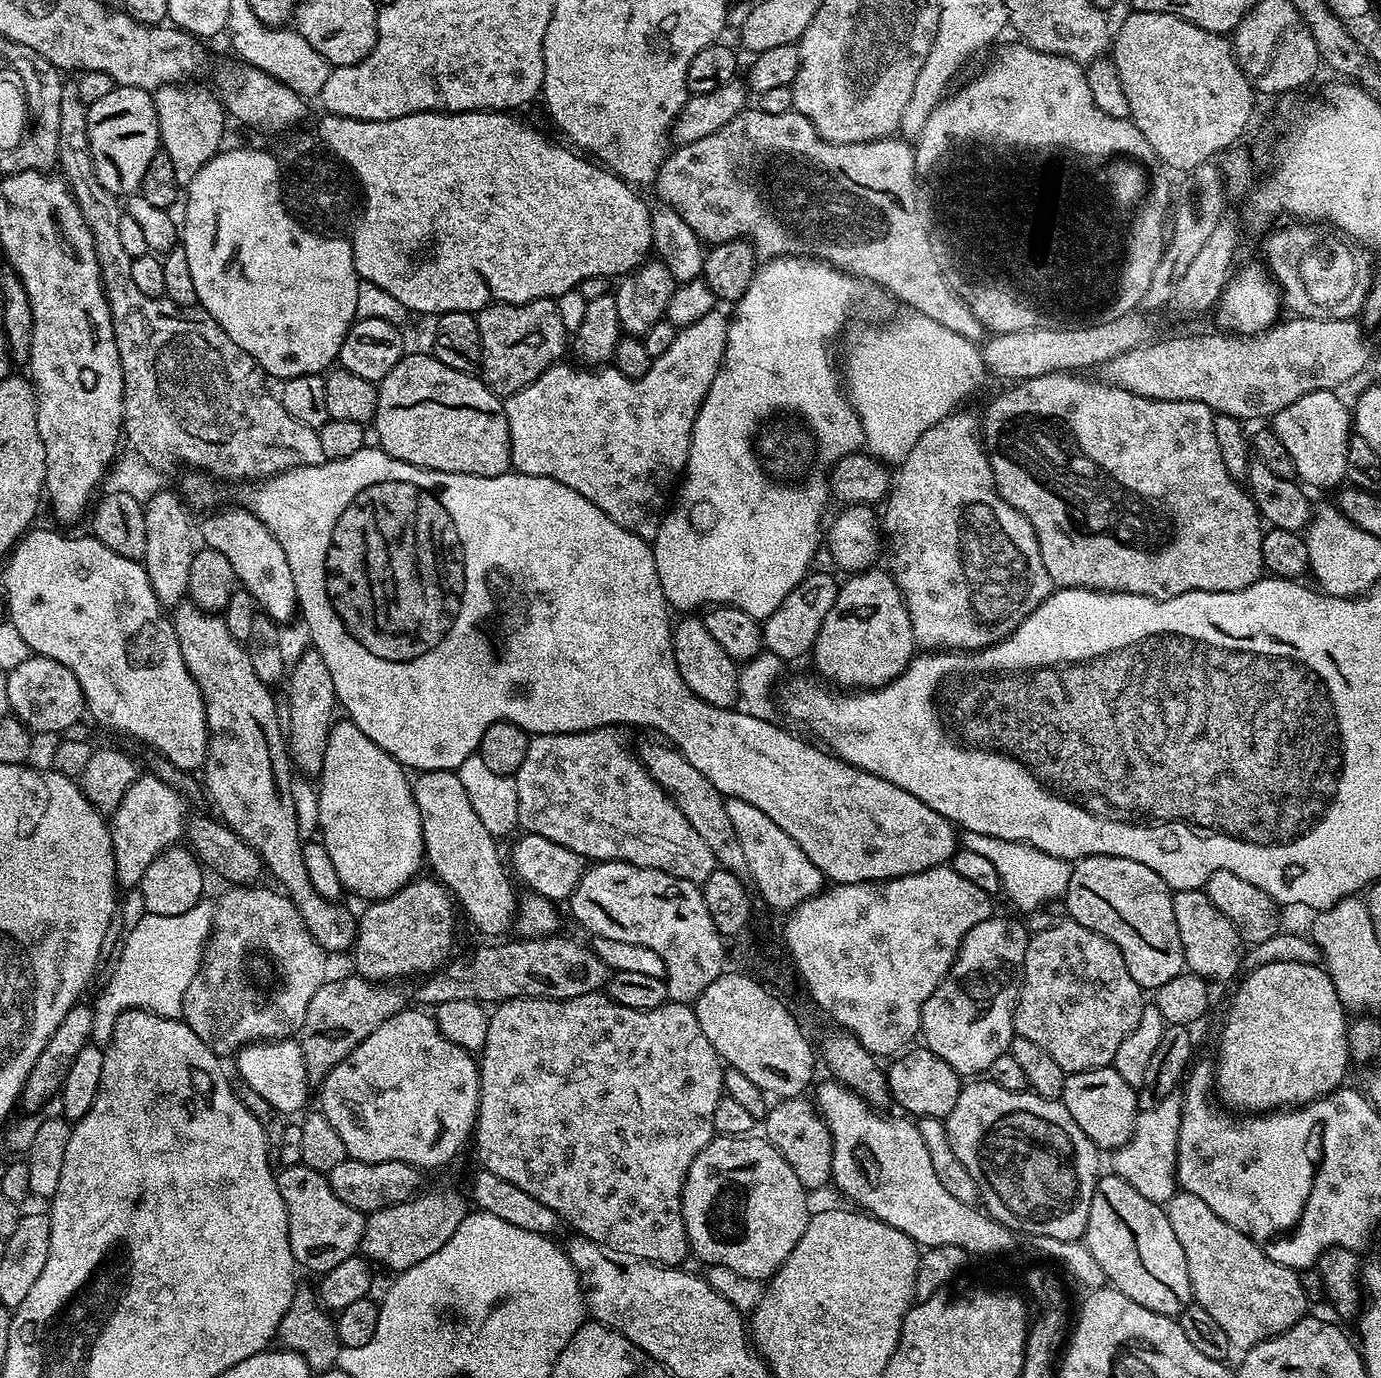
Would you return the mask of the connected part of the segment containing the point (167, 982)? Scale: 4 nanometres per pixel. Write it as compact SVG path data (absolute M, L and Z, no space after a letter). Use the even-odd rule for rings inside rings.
M201 902L186 910L186 914L177 916L141 915L141 920L129 930L120 948L120 961L104 993L94 1001L91 1043L107 1048L112 1041L116 1020L132 1008L141 1008L171 1020L183 1017L186 986L194 982L194 974L204 962L204 947L212 933L212 909L211 903Z

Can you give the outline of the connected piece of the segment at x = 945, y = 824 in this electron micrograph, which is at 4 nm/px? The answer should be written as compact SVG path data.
M365 446L358 450L356 454L346 458L338 458L337 460L325 459L323 464L291 468L278 473L276 476L267 477L249 488L252 489L248 492L246 507L248 511L254 513L263 522L266 530L270 530L270 534L274 534L274 538L278 538L278 546L282 546L282 550L286 553L286 562L290 562L290 574L294 574L294 590L298 594L299 615L306 622L306 626L310 626L312 648L318 654L322 654L322 662L326 662L326 666L330 670L330 678L334 678L334 690L336 691L339 707L341 709L344 707L348 711L345 712L347 719L351 720L354 726L358 726L358 730L362 730L362 734L366 734L366 738L370 738L370 742L382 746L382 750L386 750L386 754L393 756L404 769L411 770L416 774L429 772L430 770L457 771L462 766L462 762L466 762L466 758L477 755L482 742L482 734L486 734L486 730L490 730L490 726L494 726L494 722L502 722L503 720L517 724L525 732L538 736L542 734L566 734L567 732L589 732L595 728L610 728L630 724L634 728L653 728L654 731L661 732L665 736L663 739L669 745L674 746L677 752L683 754L686 762L690 762L690 766L694 766L694 770L698 770L698 774L704 775L710 781L710 786L714 786L714 790L721 792L728 800L741 800L742 802L750 802L750 806L758 806L758 810L762 810L762 814L766 814L766 818L770 818L770 822L778 822L778 826L782 826L782 830L786 830L786 834L790 834L790 838L794 838L794 842L798 842L798 846L806 854L806 858L810 858L810 862L814 862L814 866L818 866L818 870L824 875L825 881L831 882L833 885L871 884L873 882L893 880L899 876L918 874L922 870L947 865L958 851L958 832L952 821L942 814L930 810L930 806L926 806L926 802L914 798L914 794L910 794L910 790L902 790L902 786L894 786L894 782L886 782L886 778L878 778L866 770L855 768L853 764L847 764L839 756L832 755L823 747L817 746L815 743L812 743L813 745L807 744L800 736L791 736L786 729L779 728L776 722L772 720L754 718L749 712L743 710L719 708L694 695L690 690L690 686L686 686L686 682L682 682L682 674L678 674L678 666L672 649L672 629L674 624L671 619L668 621L670 605L668 599L664 596L662 582L658 582L658 570L654 562L651 543L638 538L638 534L618 526L618 522L614 522L614 518L602 514L602 510L598 510L598 506L594 506L594 502L590 502L590 498L582 498L582 494L578 494L578 490L570 490L570 486L562 486L562 482L554 482L554 478L527 476L515 470L503 472L501 476L475 476L474 474L450 474L449 472L439 472L429 468L419 468L418 466L410 466L410 462L402 462L398 458L386 454L384 449L379 446L373 446L373 448Z

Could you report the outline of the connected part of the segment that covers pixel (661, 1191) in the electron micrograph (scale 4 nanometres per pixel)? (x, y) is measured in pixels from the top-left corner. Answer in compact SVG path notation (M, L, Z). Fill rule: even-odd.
M599 991L599 992L591 992L591 993L590 993L590 994L582 994L582 995L581 995L581 996L579 996L579 997L578 997L578 998L570 998L570 999L569 999L569 1000L539 1000L539 999L538 999L538 998L534 998L534 997L533 997L533 996L519 996L519 997L518 997L518 998L517 998L517 1000L505 1000L505 1001L503 1001L503 1002L500 1002L500 1003L497 1003L497 1004L496 1004L496 1005L495 1005L495 1007L493 1007L493 1008L492 1008L492 1009L491 1009L491 1012L490 1012L490 1015L489 1015L489 1017L488 1017L488 1029L487 1029L487 1030L486 1030L486 1038L485 1038L485 1044L484 1044L484 1047L483 1047L483 1049L482 1049L482 1051L481 1051L481 1052L480 1052L480 1053L479 1053L479 1056L478 1056L478 1067L479 1067L479 1070L480 1070L480 1110L479 1110L479 1113L478 1113L478 1115L477 1115L477 1118L476 1118L476 1126L475 1126L475 1129L474 1129L474 1144L475 1144L475 1140L476 1140L476 1152L477 1152L477 1154L478 1154L478 1155L480 1155L480 1160L481 1160L481 1162L482 1162L482 1163L484 1163L484 1164L481 1164L481 1165L482 1165L482 1168L483 1168L483 1171L486 1171L486 1172L489 1172L489 1173L490 1173L490 1174L498 1174L498 1178L506 1178L506 1182L514 1182L514 1186L518 1186L518 1190L526 1190L526 1194L530 1194L530 1198L538 1198L538 1202L542 1202L542 1206L550 1206L550 1210L554 1210L554 1211L555 1211L555 1212L556 1212L556 1214L557 1214L557 1216L559 1216L559 1217L560 1217L560 1219L561 1219L561 1221L563 1221L563 1223L564 1223L564 1224L565 1224L565 1225L567 1225L567 1224L569 1224L569 1226L570 1226L570 1227L572 1227L572 1228L573 1228L573 1229L572 1229L572 1230L571 1230L571 1231L572 1231L572 1232L573 1232L573 1233L576 1233L576 1234L579 1234L579 1235L582 1235L582 1236L584 1236L584 1237L586 1237L586 1239L588 1239L588 1240L593 1240L593 1241L594 1241L594 1242L598 1242L598 1243L599 1243L599 1244L601 1244L601 1246L603 1246L603 1247L604 1247L604 1248L607 1248L607 1249L609 1249L609 1250L611 1250L611 1251L613 1251L613 1252L618 1252L618 1253L620 1253L620 1255L622 1255L622 1256L633 1256L633 1257L634 1257L634 1258L642 1258L642 1259L643 1259L643 1260L650 1260L650 1261L653 1261L653 1262L655 1262L655 1263L658 1263L658 1264L662 1264L662 1265L665 1265L665 1266L680 1266L680 1265L683 1265L683 1264L684 1264L684 1263L685 1263L685 1262L684 1262L684 1261L683 1261L683 1260L684 1260L684 1259L686 1259L686 1258L687 1258L687 1259L689 1259L689 1256L690 1256L690 1249L689 1249L689 1247L688 1247L688 1235L687 1235L687 1234L686 1234L686 1226L685 1226L685 1225L684 1225L684 1219L683 1219L683 1218L682 1218L682 1202L681 1202L681 1201L680 1201L680 1199L681 1199L681 1198L682 1198L682 1190L683 1190L683 1189L684 1189L684 1183L685 1183L685 1182L686 1182L686 1174L687 1174L687 1173L688 1173L688 1171L689 1171L689 1170L690 1170L690 1162L694 1162L694 1158L698 1158L698 1154L699 1154L699 1153L700 1153L700 1152L701 1152L701 1151L702 1151L702 1150L703 1150L703 1149L704 1149L704 1148L705 1148L705 1146L706 1146L706 1145L707 1145L707 1144L708 1144L708 1143L710 1143L710 1141L711 1141L711 1140L712 1140L712 1138L713 1138L713 1136L715 1136L715 1135L717 1135L717 1131L716 1131L716 1127L715 1127L715 1126L714 1126L714 1110L715 1110L715 1108L716 1108L716 1107L718 1107L718 1102L719 1102L719 1101L720 1101L720 1098L721 1098L721 1096L723 1096L723 1095L725 1095L725 1091L724 1091L724 1069L725 1069L725 1065L724 1065L724 1064L723 1064L723 1063L722 1063L722 1061L721 1061L721 1058L720 1058L720 1056L719 1056L719 1055L718 1055L718 1053L716 1053L716 1052L715 1052L715 1050L714 1050L714 1046L712 1046L712 1045L711 1045L711 1044L710 1044L710 1041L709 1041L709 1039L708 1039L708 1038L706 1038L706 1035L705 1035L705 1034L703 1034L703 1032L702 1032L702 1028L701 1028L701 1027L700 1027L700 1025L699 1025L699 1024L698 1024L698 1018L697 1018L697 1017L696 1017L696 1016L695 1016L695 1014L694 1014L694 1012L693 1012L693 1009L692 1009L692 1008L691 1008L691 1007L689 1007L689 1005L686 1005L686 1004L677 1004L677 1003L675 1003L675 1002L669 1002L669 1003L667 1003L667 1004L663 1004L663 1005L662 1005L662 1006L658 1006L658 1007L657 1007L657 1008L655 1008L655 1009L654 1009L654 1010L646 1010L646 1011L645 1011L645 1012L643 1012L643 1011L642 1011L642 1010L630 1010L630 1006L622 1006L622 1005L621 1005L621 1004L619 1004L619 1003L618 1003L618 1002L614 1002L614 1001L613 1001L613 1000L611 1000L611 999L610 999L610 998L609 998L609 996L607 996L607 995L606 995L606 994L605 994L605 993L604 993L604 992L603 992L603 991Z

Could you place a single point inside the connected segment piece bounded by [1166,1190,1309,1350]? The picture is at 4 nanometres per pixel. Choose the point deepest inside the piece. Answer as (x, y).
(1253, 1298)

